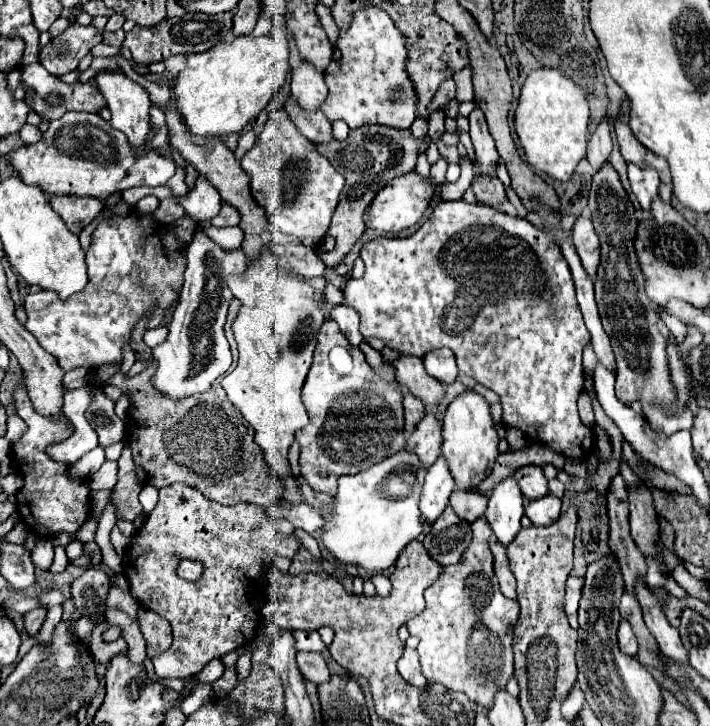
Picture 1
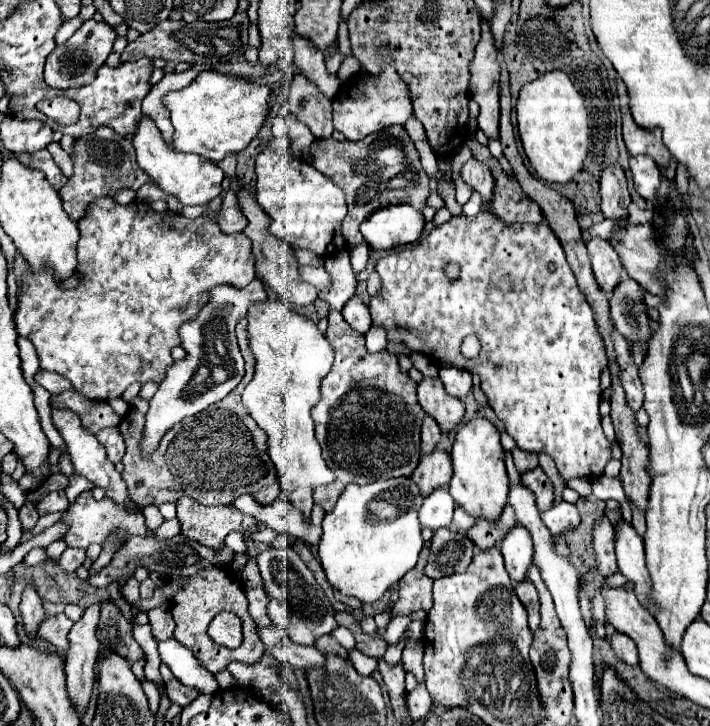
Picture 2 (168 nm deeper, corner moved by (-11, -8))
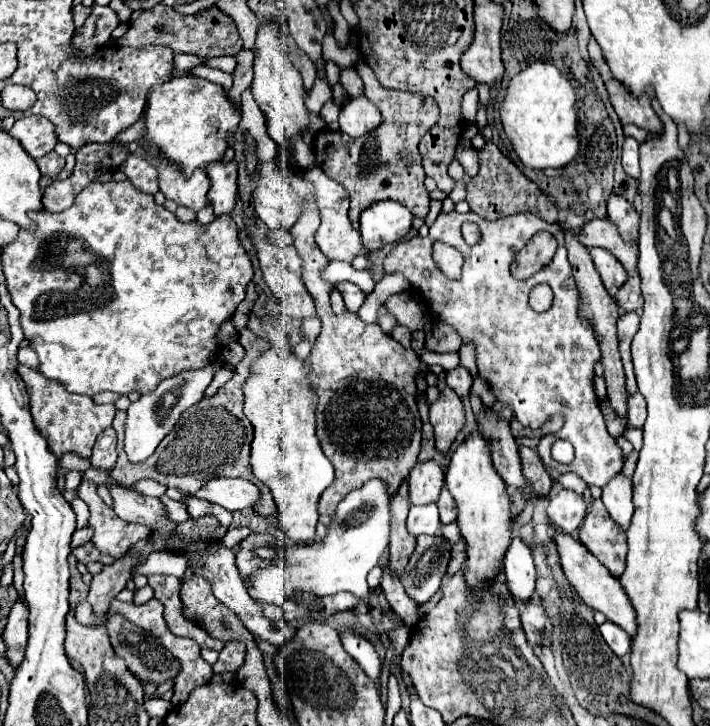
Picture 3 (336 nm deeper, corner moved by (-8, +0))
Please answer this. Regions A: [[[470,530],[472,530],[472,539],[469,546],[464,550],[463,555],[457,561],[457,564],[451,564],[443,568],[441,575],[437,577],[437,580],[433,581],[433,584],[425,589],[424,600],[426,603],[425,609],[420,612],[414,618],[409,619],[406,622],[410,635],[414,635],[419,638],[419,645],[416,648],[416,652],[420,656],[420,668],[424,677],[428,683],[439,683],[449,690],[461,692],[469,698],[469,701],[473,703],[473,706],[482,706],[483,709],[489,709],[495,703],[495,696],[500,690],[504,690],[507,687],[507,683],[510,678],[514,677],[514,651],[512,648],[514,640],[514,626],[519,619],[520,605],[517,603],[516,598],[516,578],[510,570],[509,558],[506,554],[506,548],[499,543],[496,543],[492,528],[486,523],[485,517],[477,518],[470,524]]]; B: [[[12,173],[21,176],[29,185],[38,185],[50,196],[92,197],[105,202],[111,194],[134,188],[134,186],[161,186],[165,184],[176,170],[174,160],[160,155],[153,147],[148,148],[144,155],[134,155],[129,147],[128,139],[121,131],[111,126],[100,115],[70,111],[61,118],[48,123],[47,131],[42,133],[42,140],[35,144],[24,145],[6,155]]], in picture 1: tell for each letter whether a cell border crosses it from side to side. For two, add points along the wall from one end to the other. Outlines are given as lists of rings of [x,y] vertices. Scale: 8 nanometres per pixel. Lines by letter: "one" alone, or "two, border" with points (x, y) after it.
A: two, border (492, 537), (489, 540), (489, 548), (499, 589), (507, 597), (515, 600)
B: one

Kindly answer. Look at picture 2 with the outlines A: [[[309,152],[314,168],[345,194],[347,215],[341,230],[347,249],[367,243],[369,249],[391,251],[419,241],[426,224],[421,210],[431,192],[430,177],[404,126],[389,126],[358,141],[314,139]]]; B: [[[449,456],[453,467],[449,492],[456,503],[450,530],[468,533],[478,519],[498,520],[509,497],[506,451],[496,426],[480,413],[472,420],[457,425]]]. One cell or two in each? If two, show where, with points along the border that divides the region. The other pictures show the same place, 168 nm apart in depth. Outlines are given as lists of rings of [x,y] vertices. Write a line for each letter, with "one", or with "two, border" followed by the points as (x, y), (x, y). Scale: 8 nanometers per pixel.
A: two, border (420, 211), (411, 204), (404, 202), (377, 209), (358, 228), (365, 242)
B: two, border (456, 505), (468, 512), (479, 518)

